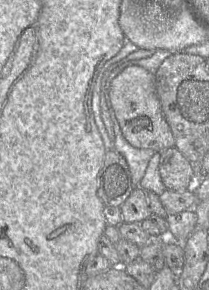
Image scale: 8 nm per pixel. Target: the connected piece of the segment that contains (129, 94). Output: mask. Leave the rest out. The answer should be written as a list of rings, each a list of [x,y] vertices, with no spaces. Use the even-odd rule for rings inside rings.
[[[132,65],[125,68],[111,82],[110,102],[126,141],[138,149],[161,152],[175,146],[172,131],[164,118],[156,94],[155,75],[143,67]]]

